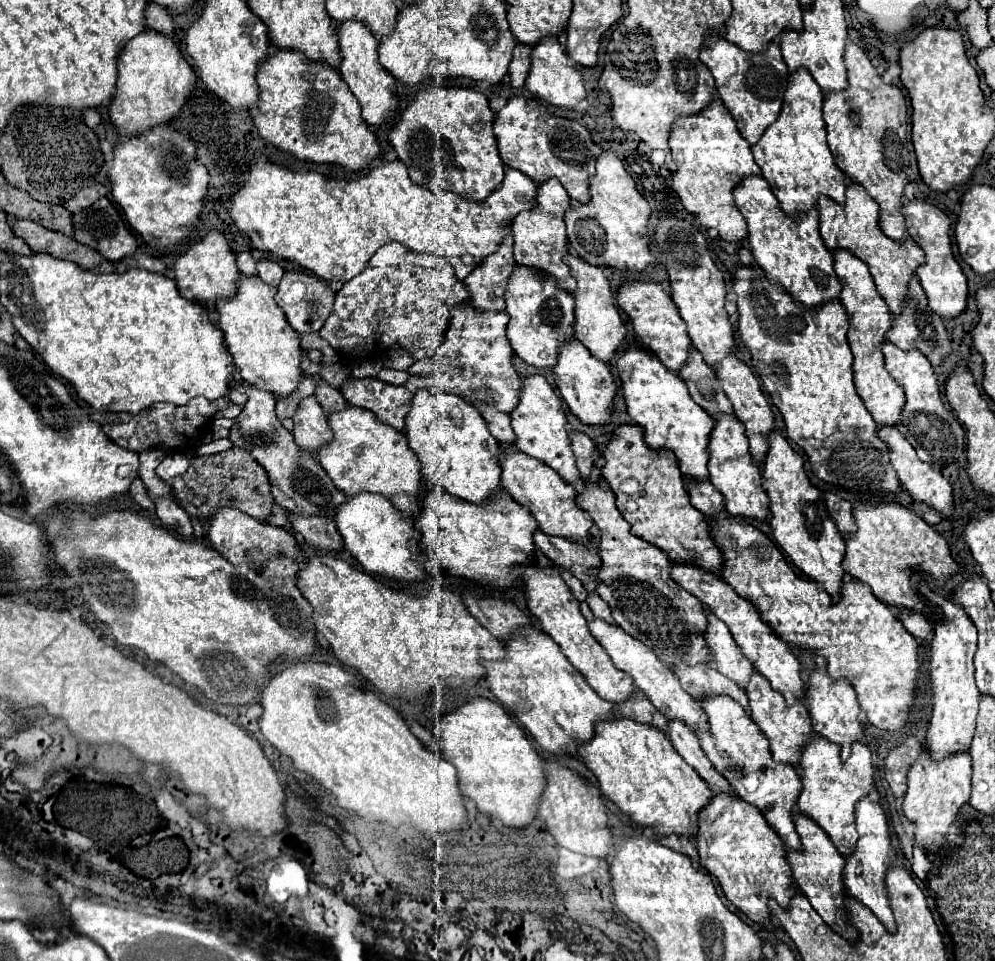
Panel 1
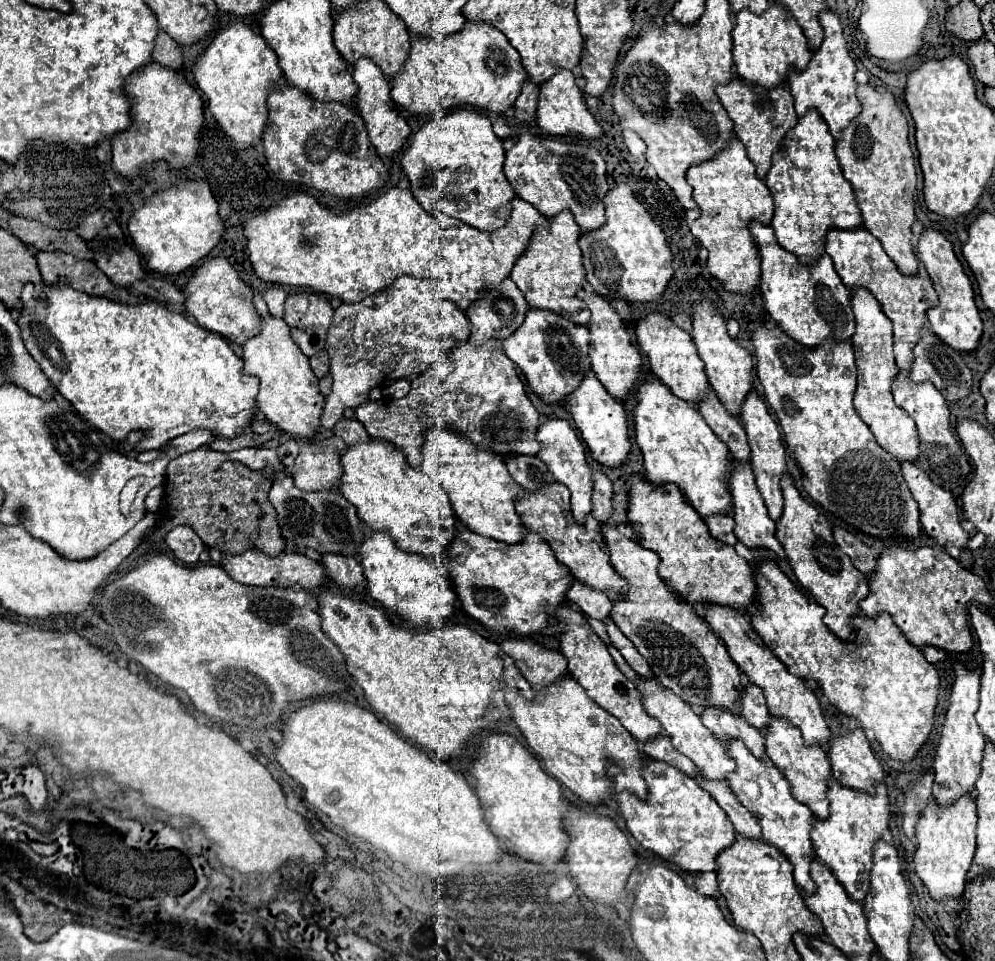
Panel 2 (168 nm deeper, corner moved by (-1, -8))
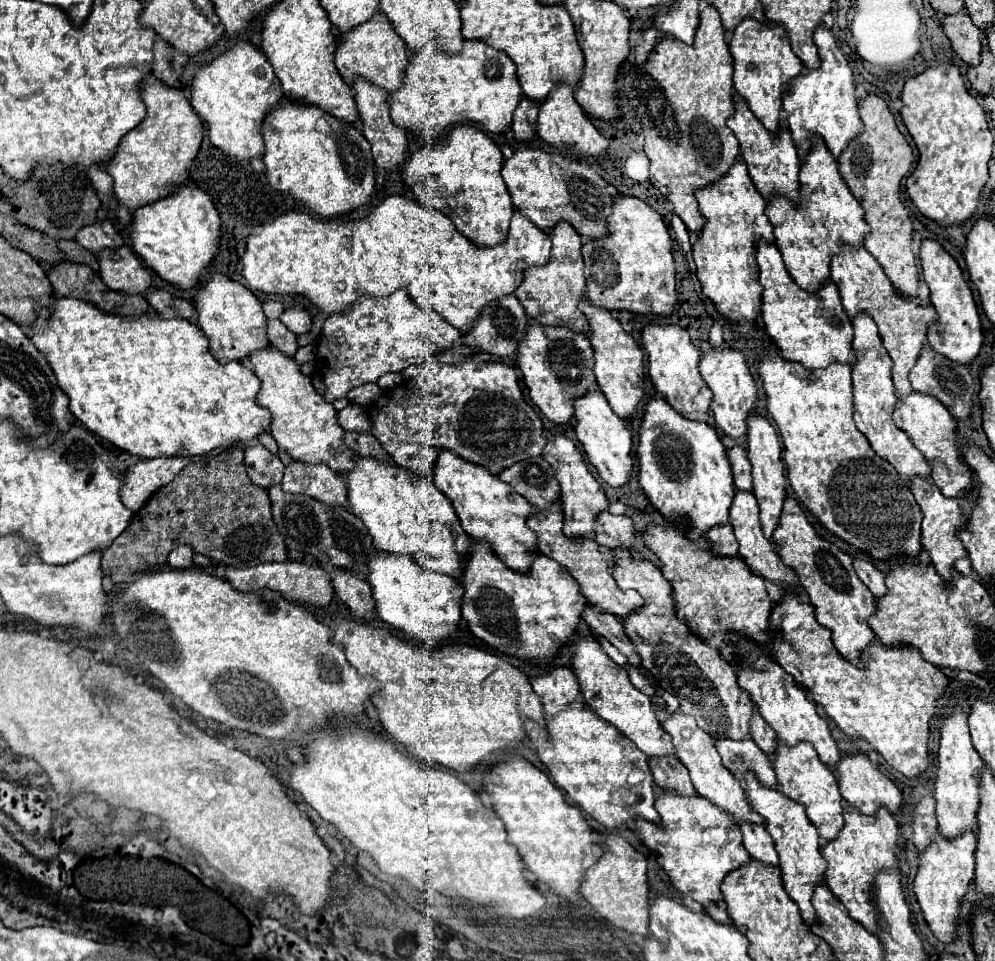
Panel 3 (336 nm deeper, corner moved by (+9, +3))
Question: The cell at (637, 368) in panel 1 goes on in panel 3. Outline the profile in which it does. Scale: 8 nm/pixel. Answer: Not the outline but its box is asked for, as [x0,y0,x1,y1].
[639,396,735,540]

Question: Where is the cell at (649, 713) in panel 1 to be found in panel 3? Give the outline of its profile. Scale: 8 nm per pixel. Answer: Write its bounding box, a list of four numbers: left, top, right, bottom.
[649,756,695,796]

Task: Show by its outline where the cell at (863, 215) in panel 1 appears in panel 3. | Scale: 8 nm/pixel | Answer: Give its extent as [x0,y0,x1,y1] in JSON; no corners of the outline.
[831,246,937,398]

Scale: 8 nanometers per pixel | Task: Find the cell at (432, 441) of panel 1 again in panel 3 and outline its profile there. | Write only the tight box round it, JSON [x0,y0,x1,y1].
[435,450,537,574]

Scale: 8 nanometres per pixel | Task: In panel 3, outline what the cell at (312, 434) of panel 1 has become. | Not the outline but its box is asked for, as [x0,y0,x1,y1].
[281,462,347,506]

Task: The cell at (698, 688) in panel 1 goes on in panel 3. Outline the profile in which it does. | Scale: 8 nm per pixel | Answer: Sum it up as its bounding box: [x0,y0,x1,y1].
[717,738,779,788]

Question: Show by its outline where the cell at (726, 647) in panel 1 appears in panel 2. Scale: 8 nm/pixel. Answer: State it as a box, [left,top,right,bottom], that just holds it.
[741,681,769,729]

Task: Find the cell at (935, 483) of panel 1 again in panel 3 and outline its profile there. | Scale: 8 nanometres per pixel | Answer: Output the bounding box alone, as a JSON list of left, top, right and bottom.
[911,478,967,580]

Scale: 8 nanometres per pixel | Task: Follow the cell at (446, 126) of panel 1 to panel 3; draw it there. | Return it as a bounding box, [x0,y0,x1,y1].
[403,124,513,248]

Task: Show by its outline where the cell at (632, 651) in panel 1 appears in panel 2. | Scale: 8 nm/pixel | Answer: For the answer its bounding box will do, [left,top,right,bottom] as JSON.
[637,677,735,779]

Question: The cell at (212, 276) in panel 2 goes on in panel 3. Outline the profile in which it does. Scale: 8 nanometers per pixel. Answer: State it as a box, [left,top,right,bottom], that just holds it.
[195,274,269,362]

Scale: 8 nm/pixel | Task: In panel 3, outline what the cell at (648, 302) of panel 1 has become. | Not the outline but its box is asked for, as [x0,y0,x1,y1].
[641,326,713,422]

